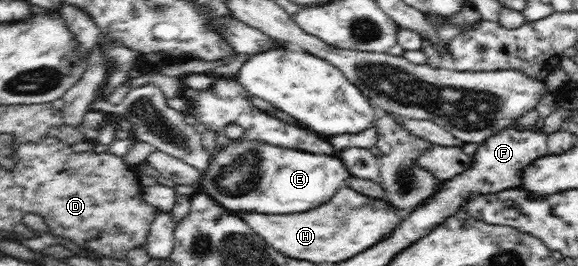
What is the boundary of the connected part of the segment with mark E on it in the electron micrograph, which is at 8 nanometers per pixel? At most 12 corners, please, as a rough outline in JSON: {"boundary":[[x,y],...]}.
{"boundary":[[240,138],[201,191],[235,215],[307,212],[352,176],[337,156]]}

